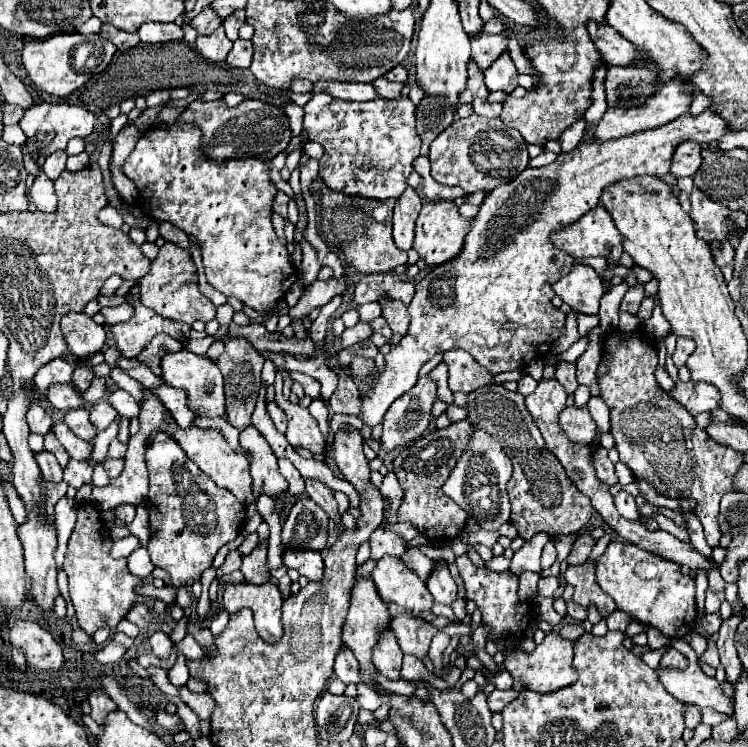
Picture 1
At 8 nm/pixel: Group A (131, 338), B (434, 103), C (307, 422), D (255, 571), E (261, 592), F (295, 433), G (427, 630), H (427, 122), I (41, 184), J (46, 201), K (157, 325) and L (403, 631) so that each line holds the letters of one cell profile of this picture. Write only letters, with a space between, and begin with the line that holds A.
A K
B H
C F
D
E
G L
I J

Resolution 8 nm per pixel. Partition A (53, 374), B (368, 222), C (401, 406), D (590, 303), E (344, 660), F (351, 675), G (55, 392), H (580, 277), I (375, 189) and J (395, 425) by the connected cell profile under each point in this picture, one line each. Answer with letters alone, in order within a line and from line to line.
A
B
C J
D H
E F
G
I

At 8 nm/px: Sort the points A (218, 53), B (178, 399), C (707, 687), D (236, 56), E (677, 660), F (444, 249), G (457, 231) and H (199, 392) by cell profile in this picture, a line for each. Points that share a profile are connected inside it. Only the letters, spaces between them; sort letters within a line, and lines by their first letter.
A
B
C
D
E
F G
H

